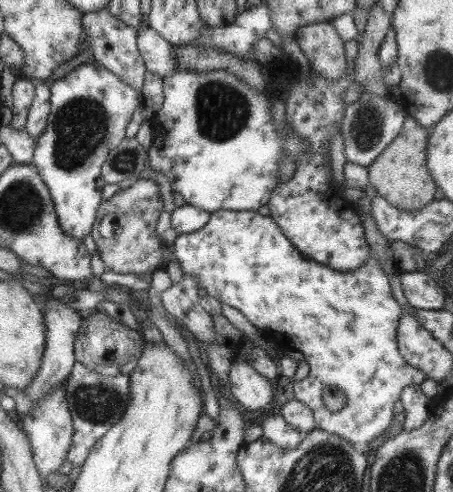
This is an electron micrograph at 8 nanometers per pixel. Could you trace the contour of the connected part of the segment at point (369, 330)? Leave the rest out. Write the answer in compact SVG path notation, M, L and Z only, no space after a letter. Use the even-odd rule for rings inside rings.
M219 210L209 214L209 220L203 225L201 229L188 234L177 234L172 243L174 260L179 263L182 275L190 275L196 279L197 292L206 297L213 297L218 303L225 303L233 309L237 309L253 327L257 328L259 332L263 333L268 340L279 338L279 335L287 337L290 345L293 345L295 351L303 353L303 359L309 366L307 377L295 380L292 384L294 398L301 403L304 403L309 411L311 411L312 419L314 420L314 429L321 432L327 432L327 435L341 437L345 441L357 446L358 448L367 448L376 442L378 436L381 436L385 429L389 428L396 420L393 417L393 405L399 399L401 390L406 385L420 384L424 379L423 373L418 369L411 367L399 355L396 344L395 327L401 313L400 305L393 299L390 290L390 283L388 277L380 270L380 261L370 254L370 258L365 265L355 269L355 271L338 271L329 269L326 265L321 265L319 262L309 260L300 251L297 251L293 244L281 233L281 230L271 217L262 217L257 212L231 212L227 210ZM326 385L334 385L340 389L347 398L346 404L340 411L327 411L323 402L321 402L321 389Z

